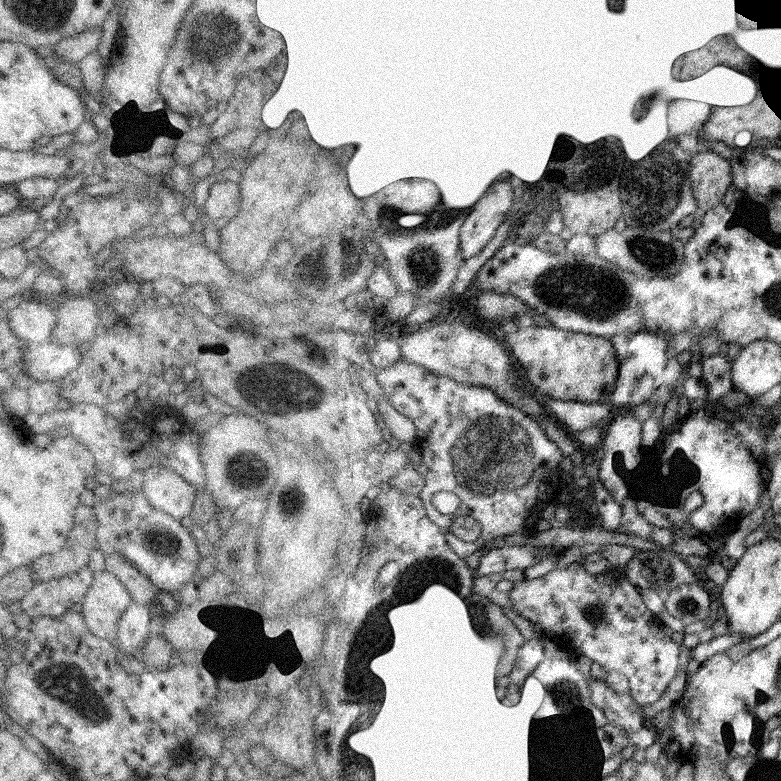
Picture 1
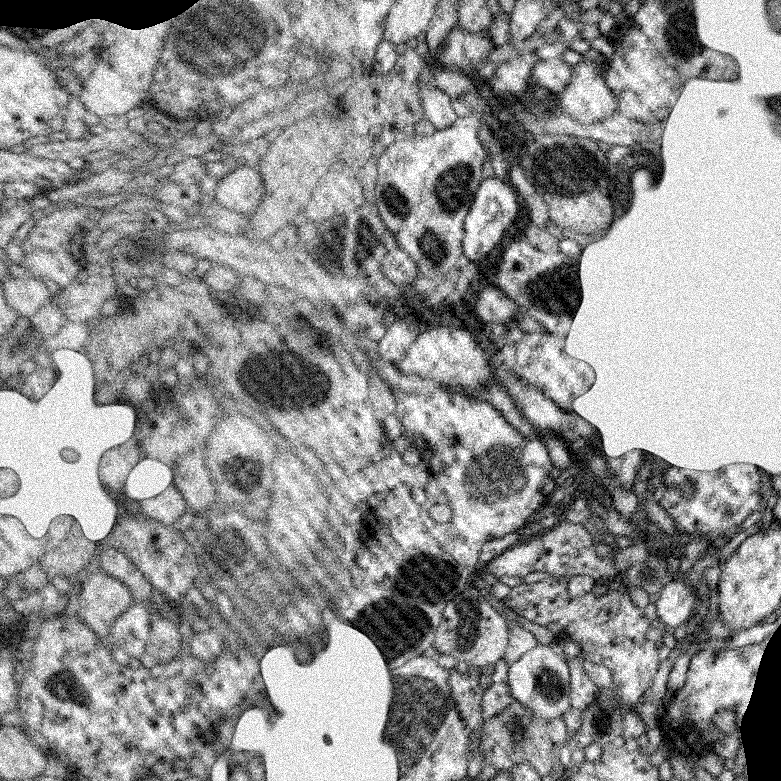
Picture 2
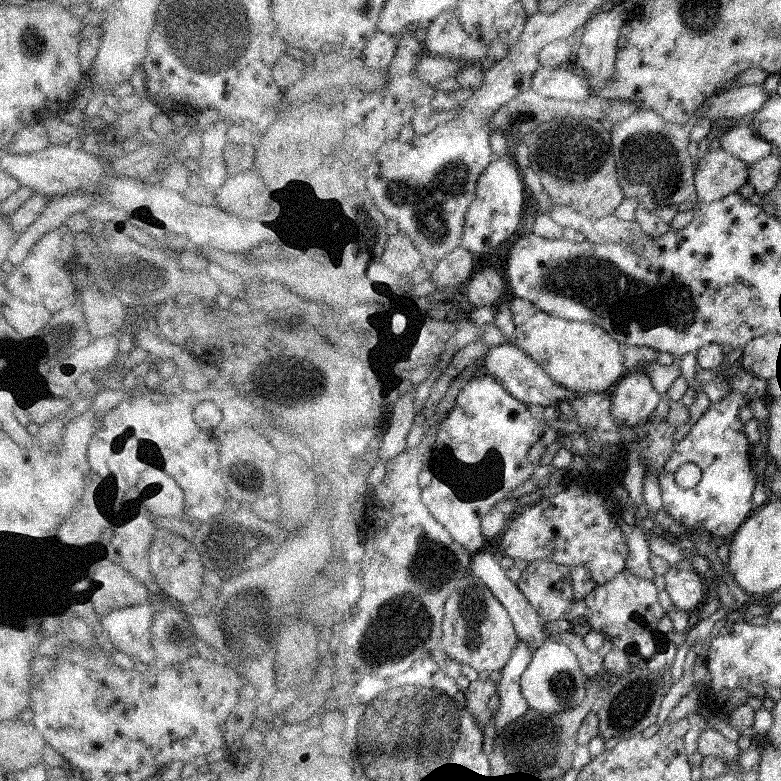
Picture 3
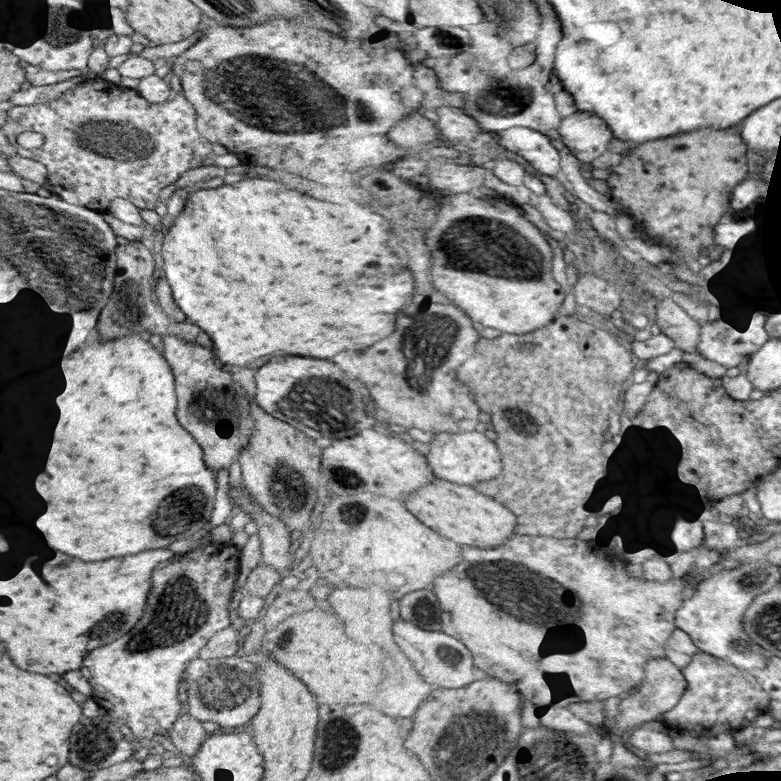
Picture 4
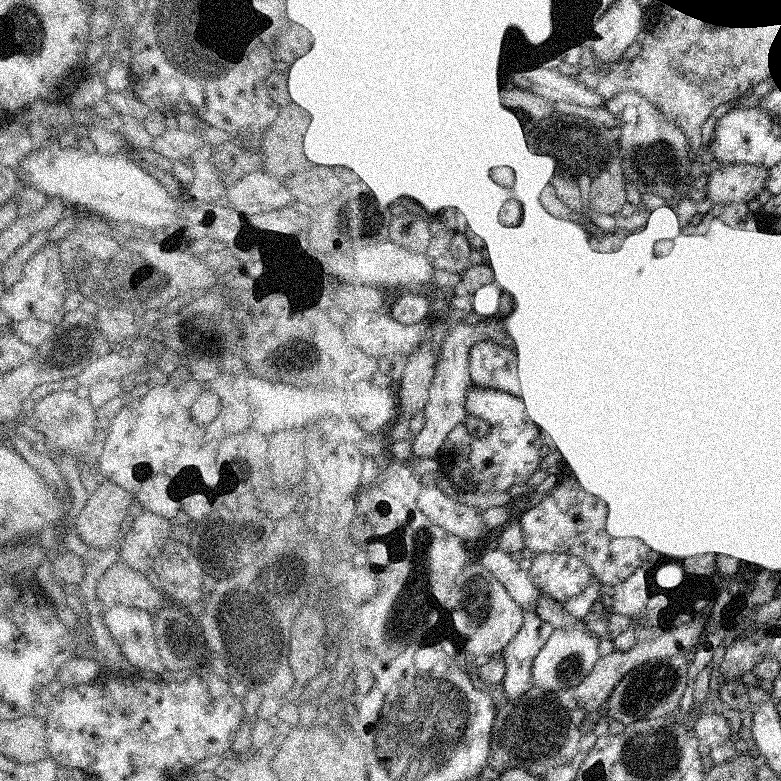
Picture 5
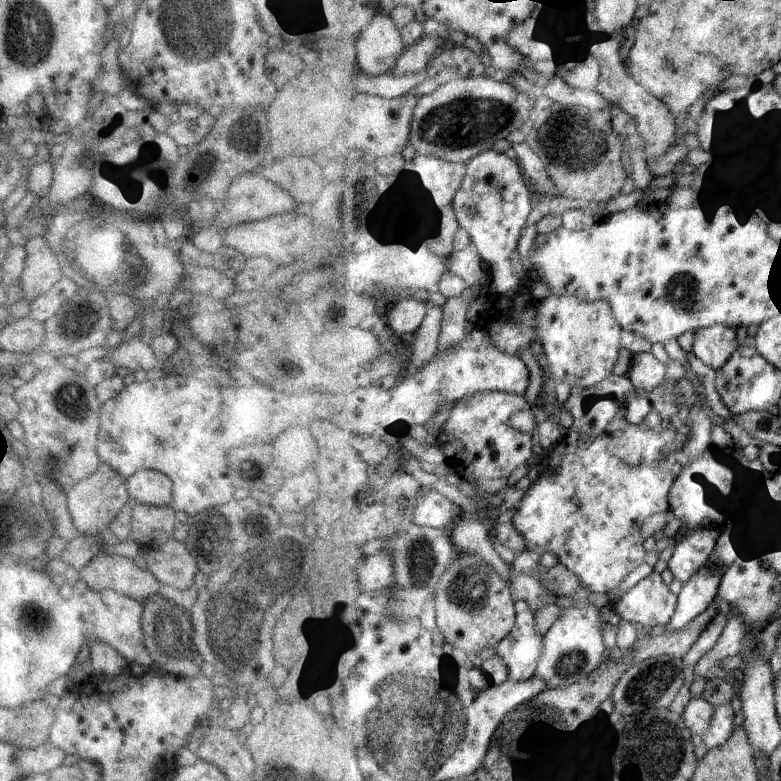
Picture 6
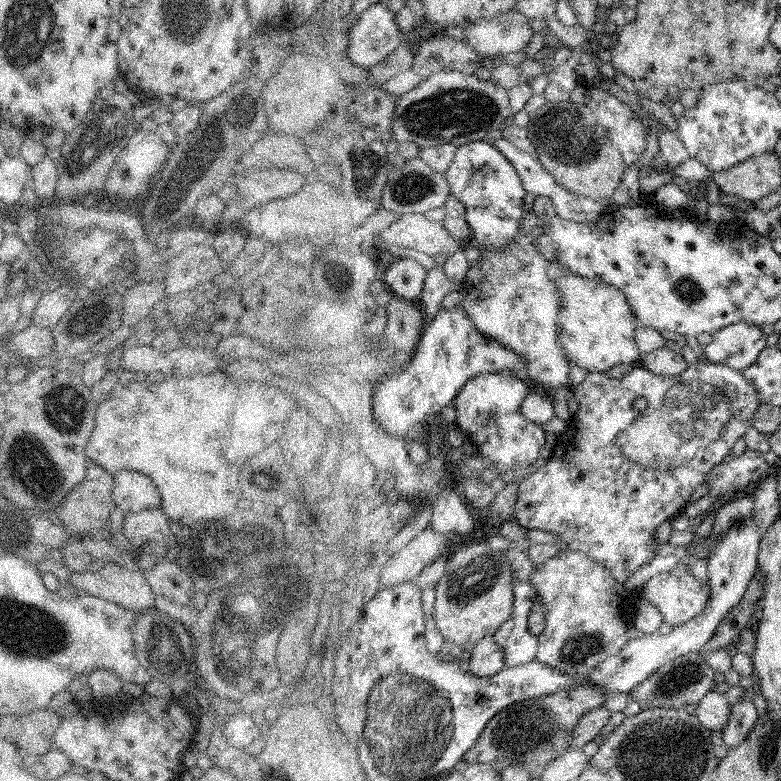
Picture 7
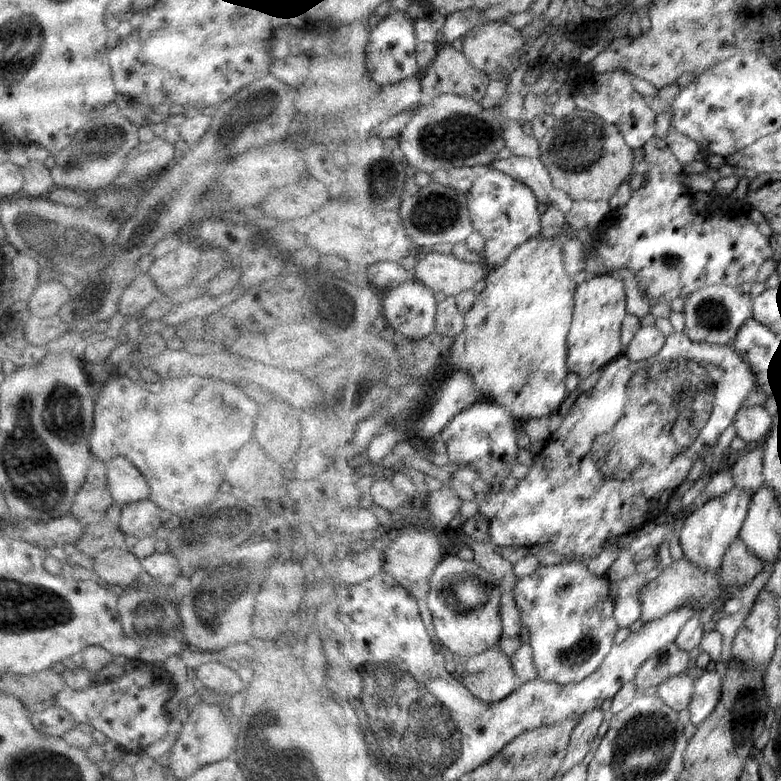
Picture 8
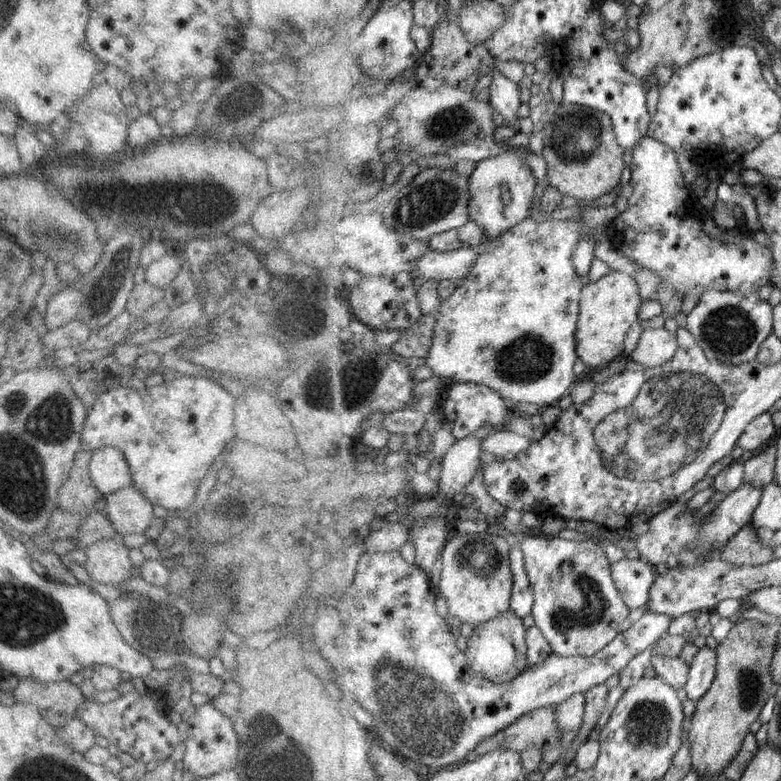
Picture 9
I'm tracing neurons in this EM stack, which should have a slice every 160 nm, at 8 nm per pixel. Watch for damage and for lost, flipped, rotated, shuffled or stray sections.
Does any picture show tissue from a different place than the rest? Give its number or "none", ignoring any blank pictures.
4

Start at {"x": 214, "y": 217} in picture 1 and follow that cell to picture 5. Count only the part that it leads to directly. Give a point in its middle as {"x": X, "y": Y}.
{"x": 257, "y": 193}

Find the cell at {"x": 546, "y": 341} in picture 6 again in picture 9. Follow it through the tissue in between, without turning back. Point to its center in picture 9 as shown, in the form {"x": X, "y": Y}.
{"x": 611, "y": 307}

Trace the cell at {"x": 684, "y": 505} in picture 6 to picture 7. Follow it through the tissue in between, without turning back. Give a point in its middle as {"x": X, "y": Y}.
{"x": 732, "y": 476}

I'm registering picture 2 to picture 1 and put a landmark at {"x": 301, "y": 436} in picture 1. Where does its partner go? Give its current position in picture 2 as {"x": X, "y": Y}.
{"x": 300, "y": 439}

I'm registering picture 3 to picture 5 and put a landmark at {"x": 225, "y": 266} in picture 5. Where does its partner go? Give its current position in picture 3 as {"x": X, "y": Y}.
{"x": 216, "y": 274}

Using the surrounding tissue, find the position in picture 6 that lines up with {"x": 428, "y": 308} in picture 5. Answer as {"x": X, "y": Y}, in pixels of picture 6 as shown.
{"x": 424, "y": 316}

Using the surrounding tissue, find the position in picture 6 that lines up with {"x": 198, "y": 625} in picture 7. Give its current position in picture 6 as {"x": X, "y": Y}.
{"x": 193, "y": 605}

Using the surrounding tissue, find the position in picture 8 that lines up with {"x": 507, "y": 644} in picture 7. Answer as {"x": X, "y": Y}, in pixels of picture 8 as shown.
{"x": 509, "y": 671}

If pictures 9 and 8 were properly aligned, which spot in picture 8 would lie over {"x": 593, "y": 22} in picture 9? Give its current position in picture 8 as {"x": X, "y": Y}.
{"x": 602, "y": 29}

